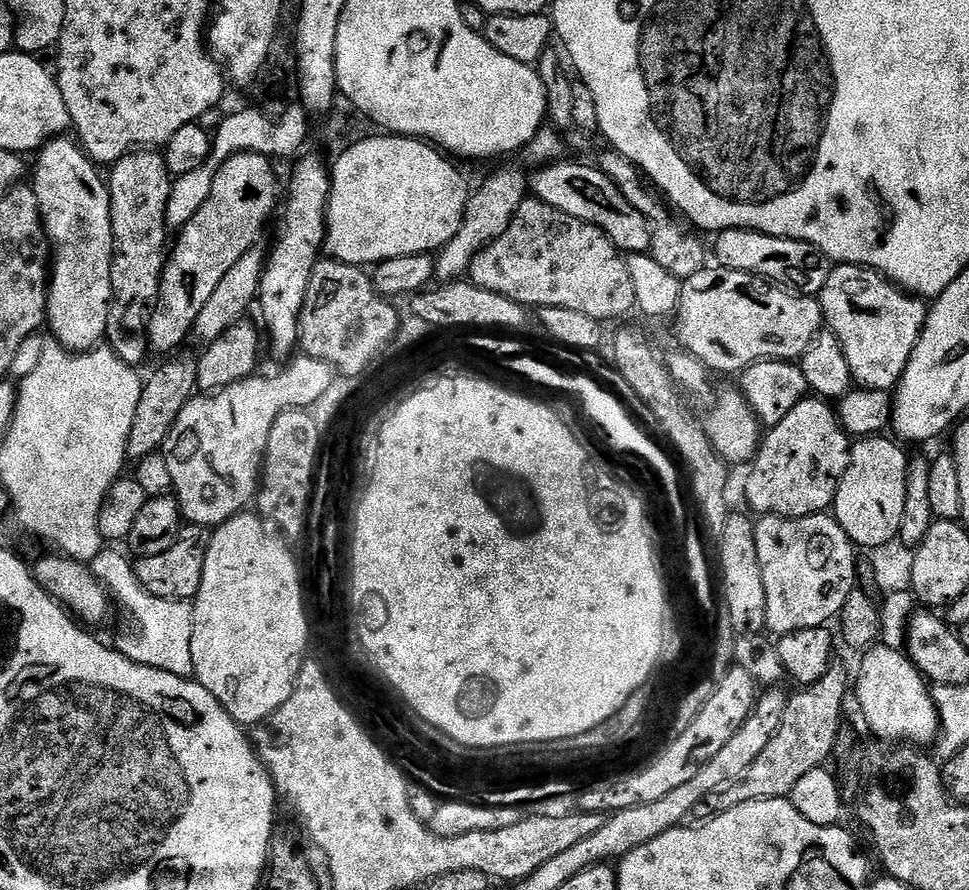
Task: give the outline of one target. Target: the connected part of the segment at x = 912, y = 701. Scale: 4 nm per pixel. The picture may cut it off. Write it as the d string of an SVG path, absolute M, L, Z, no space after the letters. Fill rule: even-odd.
M879 643L868 649L859 657L860 669L854 672L854 695L860 703L859 715L868 723L868 728L877 736L880 742L903 742L908 746L928 746L937 739L940 731L939 710L933 700L933 693L924 676L899 648L888 648Z

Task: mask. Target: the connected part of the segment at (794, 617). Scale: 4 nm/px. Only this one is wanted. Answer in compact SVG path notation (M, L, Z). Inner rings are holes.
M828 512L810 514L806 518L761 515L755 521L758 562L762 566L762 582L766 586L766 628L777 637L794 630L810 630L825 627L840 615L846 597L858 587L856 580L856 555L858 549L842 530L835 515Z

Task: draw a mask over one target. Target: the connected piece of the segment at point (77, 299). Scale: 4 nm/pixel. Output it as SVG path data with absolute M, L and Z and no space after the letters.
M57 138L49 140L39 149L36 160L36 181L34 187L40 215L42 232L52 243L50 248L50 279L48 287L48 315L46 328L51 339L56 340L68 352L90 352L101 347L108 334L108 319L112 305L112 215L110 214L110 194L103 175L99 176L97 165L88 159L87 152L75 139Z

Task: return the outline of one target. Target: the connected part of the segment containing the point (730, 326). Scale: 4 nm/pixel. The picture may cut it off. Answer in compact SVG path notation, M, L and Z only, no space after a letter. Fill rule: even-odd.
M705 266L698 269L693 276L687 277L680 285L680 305L676 307L674 321L676 320L676 336L680 339L679 347L683 351L689 352L694 358L698 358L713 373L733 372L739 374L744 369L759 360L790 360L799 361L800 355L810 346L810 342L825 327L824 312L820 309L819 299L811 296L801 296L795 292L789 292L783 288L777 288L775 284L770 284L766 280L761 280L759 276L751 276L748 272L739 272L719 266Z

